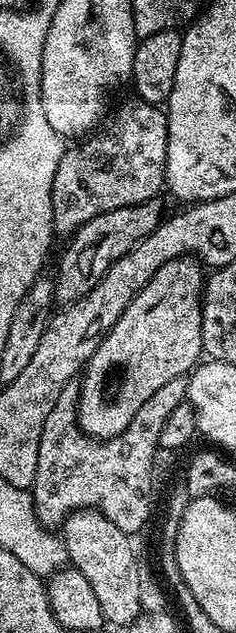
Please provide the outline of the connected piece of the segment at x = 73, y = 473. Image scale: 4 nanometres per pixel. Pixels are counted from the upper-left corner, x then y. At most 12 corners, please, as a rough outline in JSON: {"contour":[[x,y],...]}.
{"contour":[[186,377],[120,435],[79,426],[80,383],[49,411],[29,487],[39,523],[96,510],[135,536],[151,518],[161,428]]}

